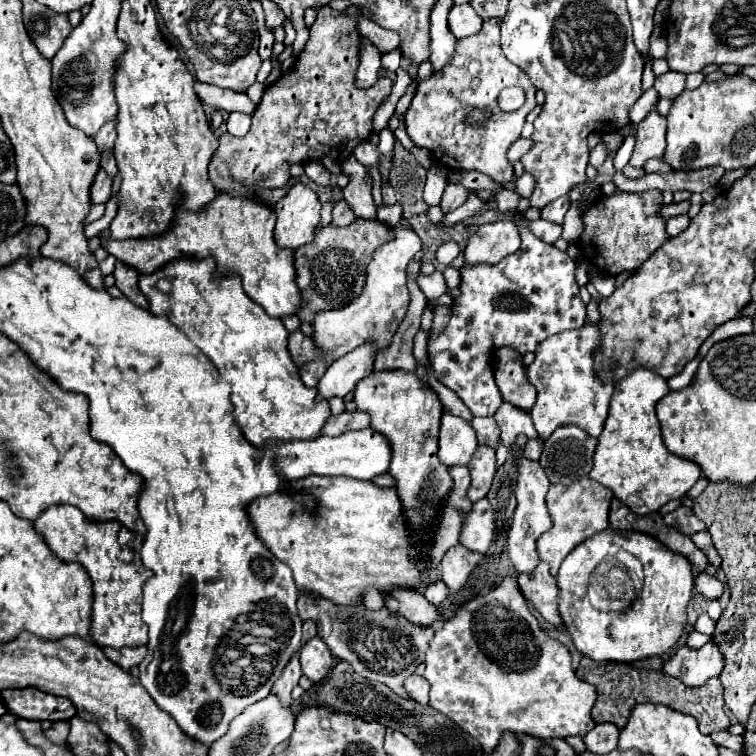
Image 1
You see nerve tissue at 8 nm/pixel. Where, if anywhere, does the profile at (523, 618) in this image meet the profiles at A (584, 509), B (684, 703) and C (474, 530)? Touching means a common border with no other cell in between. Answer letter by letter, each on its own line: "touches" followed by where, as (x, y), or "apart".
A: apart
B: touches (596, 693)
C: apart

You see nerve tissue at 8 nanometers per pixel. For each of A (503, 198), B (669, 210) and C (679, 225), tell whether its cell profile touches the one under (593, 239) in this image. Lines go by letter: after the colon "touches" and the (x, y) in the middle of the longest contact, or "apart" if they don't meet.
A: apart
B: touches (659, 214)
C: touches (665, 229)

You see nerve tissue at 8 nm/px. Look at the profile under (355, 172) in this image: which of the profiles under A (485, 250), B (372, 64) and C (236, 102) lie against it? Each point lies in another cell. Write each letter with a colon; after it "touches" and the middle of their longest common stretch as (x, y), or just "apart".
A: apart
B: apart
C: apart

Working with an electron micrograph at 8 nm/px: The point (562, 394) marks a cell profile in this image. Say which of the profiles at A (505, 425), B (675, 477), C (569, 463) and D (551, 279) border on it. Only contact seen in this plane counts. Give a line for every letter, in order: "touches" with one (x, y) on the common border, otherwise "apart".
A: touches (533, 424)
B: touches (607, 412)
C: touches (573, 425)
D: touches (557, 333)

